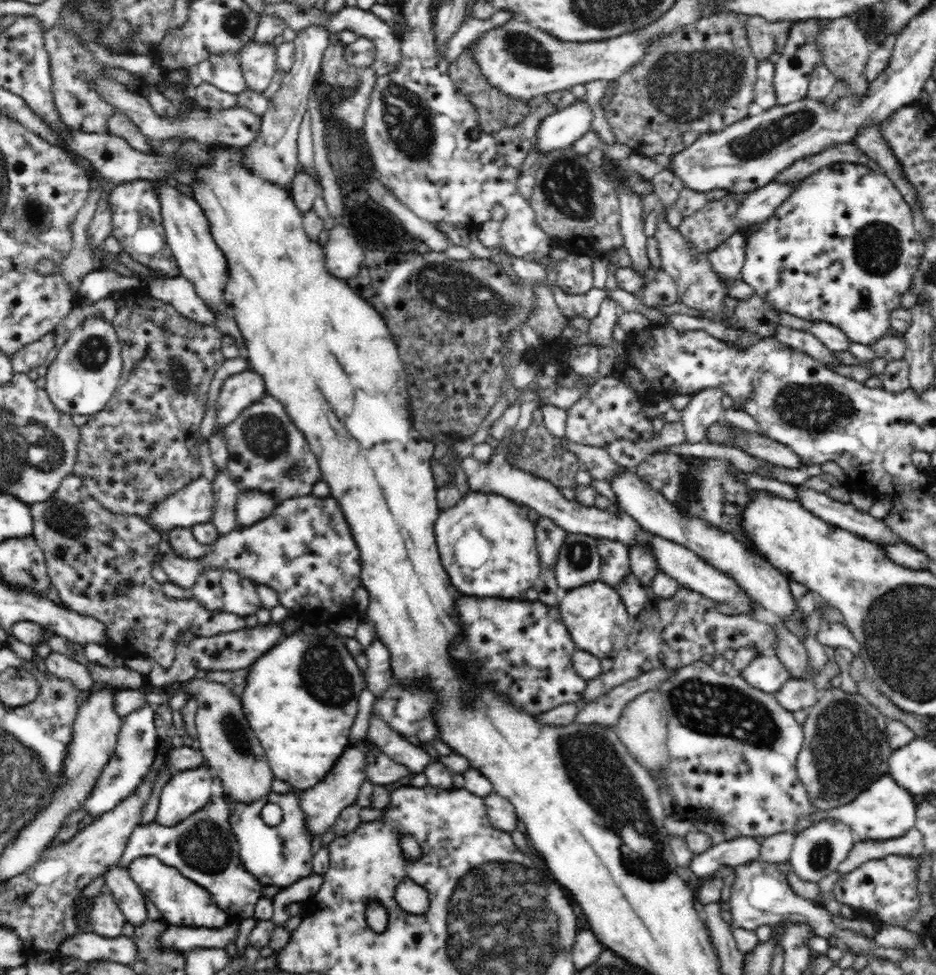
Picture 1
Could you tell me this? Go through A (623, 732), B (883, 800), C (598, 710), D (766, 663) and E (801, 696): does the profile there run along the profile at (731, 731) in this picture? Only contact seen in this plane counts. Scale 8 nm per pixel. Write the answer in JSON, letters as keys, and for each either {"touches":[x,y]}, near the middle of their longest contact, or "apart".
{"A":{"touches":[666,732]},"B":{"touches":[809,813]},"C":{"touches":[665,679]},"D":{"touches":[755,687]},"E":{"touches":[781,704]}}

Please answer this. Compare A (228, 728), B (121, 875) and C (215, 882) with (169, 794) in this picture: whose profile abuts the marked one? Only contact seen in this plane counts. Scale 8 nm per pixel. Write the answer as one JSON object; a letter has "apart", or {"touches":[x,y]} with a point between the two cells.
{"A":{"touches":[214,776]},"B":"apart","C":{"touches":[187,816]}}

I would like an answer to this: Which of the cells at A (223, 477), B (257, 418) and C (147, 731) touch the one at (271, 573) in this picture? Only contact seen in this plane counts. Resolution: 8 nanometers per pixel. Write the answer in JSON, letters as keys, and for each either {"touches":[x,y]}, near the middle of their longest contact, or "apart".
{"A":{"touches":[227,532]},"B":{"touches":[293,497]},"C":"apart"}

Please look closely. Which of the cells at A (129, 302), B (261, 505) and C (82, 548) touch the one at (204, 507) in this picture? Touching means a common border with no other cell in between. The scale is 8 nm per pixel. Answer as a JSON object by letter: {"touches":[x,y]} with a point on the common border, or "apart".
{"A":{"touches":[170,494]},"B":"apart","C":{"touches":[151,525]}}

